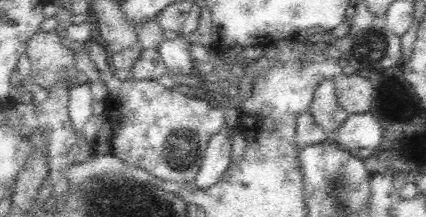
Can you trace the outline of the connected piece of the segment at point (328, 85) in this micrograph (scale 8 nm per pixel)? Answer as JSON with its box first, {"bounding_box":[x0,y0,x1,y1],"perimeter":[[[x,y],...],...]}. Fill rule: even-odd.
{"bounding_box":[307,77,349,139],"perimeter":[[[333,77],[322,81],[315,89],[307,112],[312,116],[315,124],[326,132],[327,139],[332,139],[331,135],[349,116],[349,113],[338,103]]]}

